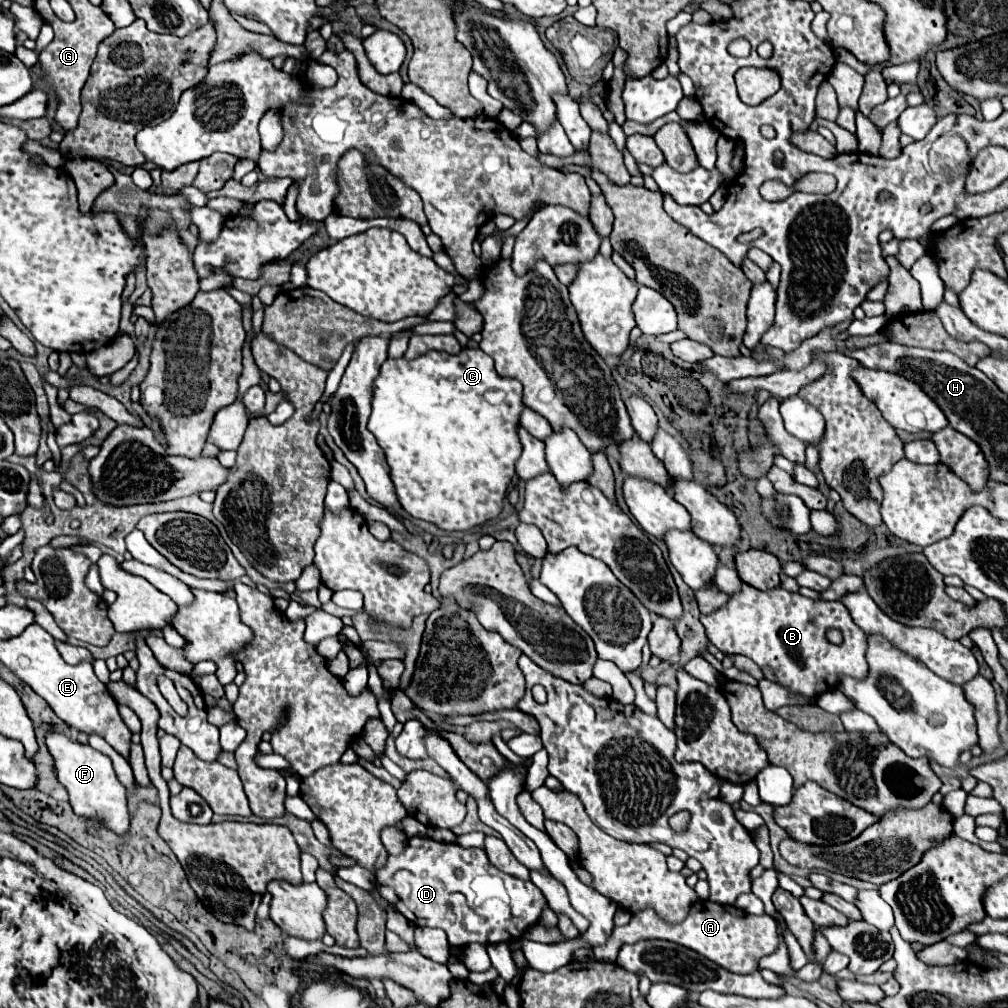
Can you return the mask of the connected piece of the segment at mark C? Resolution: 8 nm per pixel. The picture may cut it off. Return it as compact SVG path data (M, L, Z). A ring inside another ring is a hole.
M402 335L394 341L390 341L388 345L388 359L382 369L380 375L374 381L374 397L372 397L372 415L368 421L368 429L374 433L374 437L378 439L380 447L386 453L386 461L390 465L390 477L392 483L396 487L396 495L404 507L406 513L410 513L416 519L424 519L428 523L434 523L436 527L440 527L442 531L468 531L484 521L496 519L502 513L502 505L506 499L506 491L508 485L512 483L512 477L516 475L516 459L520 457L520 439L516 435L516 427L520 427L520 413L524 411L524 401L522 401L522 385L516 379L504 379L500 375L496 375L494 371L494 359L490 355L486 355L482 349L462 349L458 355L448 355L448 353L440 353L440 351L428 351L426 355L406 361L402 355L406 351L408 345L408 335ZM488 391L490 395L502 395L504 399L494 403L488 399Z

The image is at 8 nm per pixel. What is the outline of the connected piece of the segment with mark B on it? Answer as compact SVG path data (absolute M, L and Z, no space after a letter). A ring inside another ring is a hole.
M742 585L740 593L732 595L722 609L706 617L702 615L700 621L706 627L710 643L722 653L750 657L766 679L780 683L794 695L816 699L828 689L836 689L842 677L868 677L866 633L854 623L842 601L814 601L782 587L760 591ZM828 629L838 629L842 633L842 645L832 645L826 639Z

